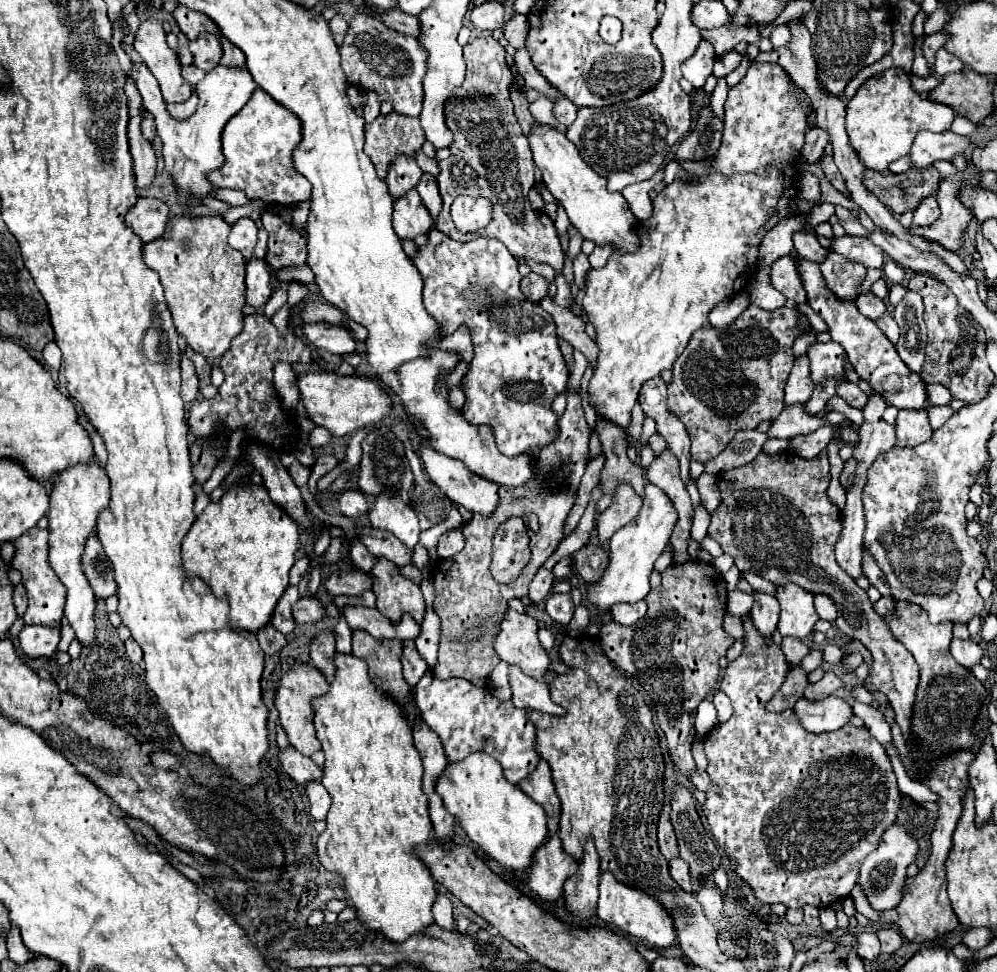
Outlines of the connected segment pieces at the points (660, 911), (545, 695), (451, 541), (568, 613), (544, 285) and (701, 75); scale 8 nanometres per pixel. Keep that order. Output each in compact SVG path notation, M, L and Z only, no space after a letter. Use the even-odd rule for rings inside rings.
M601 872L597 916L603 922L621 928L623 932L631 934L637 940L643 940L645 944L649 944L653 948L667 948L675 940L673 918L667 914L667 910L663 906L659 906L657 900L651 894L647 894L647 892L643 892L639 888L617 882L613 878L613 874L609 874L609 872Z
M509 666L509 684L511 684L511 692L513 692L511 702L515 706L529 706L531 710L549 712L555 716L563 714L563 708L553 704L547 682L529 678L517 666Z
M461 530L445 532L445 534L439 538L437 554L439 554L439 558L443 558L443 560L445 560L445 558L451 558L451 556L455 556L457 552L463 550L463 544L465 544L465 540L463 540Z
M551 594L545 602L547 614L557 622L557 624L569 624L573 618L573 598L571 594Z
M531 272L531 274L525 278L525 294L527 294L529 300L539 302L541 298L545 298L547 290L549 290L549 282L547 282L543 276Z
M701 40L699 48L697 48L697 54L693 58L689 58L683 66L683 78L689 80L699 90L705 84L705 80L711 76L713 64L715 64L713 46L709 42Z

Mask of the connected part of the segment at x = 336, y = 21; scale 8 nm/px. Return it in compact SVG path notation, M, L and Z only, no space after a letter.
M335 16L331 22L329 22L329 26L331 26L331 32L333 32L333 36L335 36L335 42L341 46L343 44L343 38L345 38L345 34L347 34L347 22L341 18L341 16Z

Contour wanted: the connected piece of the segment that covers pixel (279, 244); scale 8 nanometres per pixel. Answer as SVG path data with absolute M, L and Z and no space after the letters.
M265 212L261 216L261 220L263 220L263 228L269 234L267 264L275 270L279 270L283 266L305 264L305 254L307 254L305 232L295 230L293 226L285 224L273 212Z

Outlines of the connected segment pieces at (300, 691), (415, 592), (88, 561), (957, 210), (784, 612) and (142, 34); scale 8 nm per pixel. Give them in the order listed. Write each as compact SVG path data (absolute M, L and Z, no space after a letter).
M295 664L287 674L281 676L277 684L277 694L275 694L275 708L279 710L279 722L283 730L287 732L287 738L295 750L299 750L303 756L311 756L313 752L321 750L319 740L315 736L313 728L313 708L311 708L311 698L321 696L329 690L327 678L313 666L313 664Z
M377 558L377 564L369 572L373 576L373 594L377 596L377 610L391 618L393 622L399 622L401 614L413 614L417 622L423 620L425 614L425 600L417 584L401 576L399 566L395 566L391 560Z
M95 532L89 534L89 538L85 542L85 552L81 556L81 568L97 598L109 598L117 592L115 578L113 578L113 566L105 558L103 546L101 546L99 538L95 536Z
M973 166L973 172L957 172L949 178L943 178L937 192L941 218L933 226L927 226L923 230L909 228L909 234L925 238L929 242L937 242L947 250L959 250L963 244L963 232L973 218L973 210L959 200L959 190L965 186L981 188L979 176L981 170Z
M787 582L783 586L777 586L775 598L781 604L781 616L777 624L781 636L793 636L799 640L811 636L813 626L819 620L813 606L813 594L801 590L801 586L793 582Z
M145 18L135 32L135 50L157 78L165 102L185 102L191 96L191 84L181 76L181 64L165 42L163 26L157 18Z

